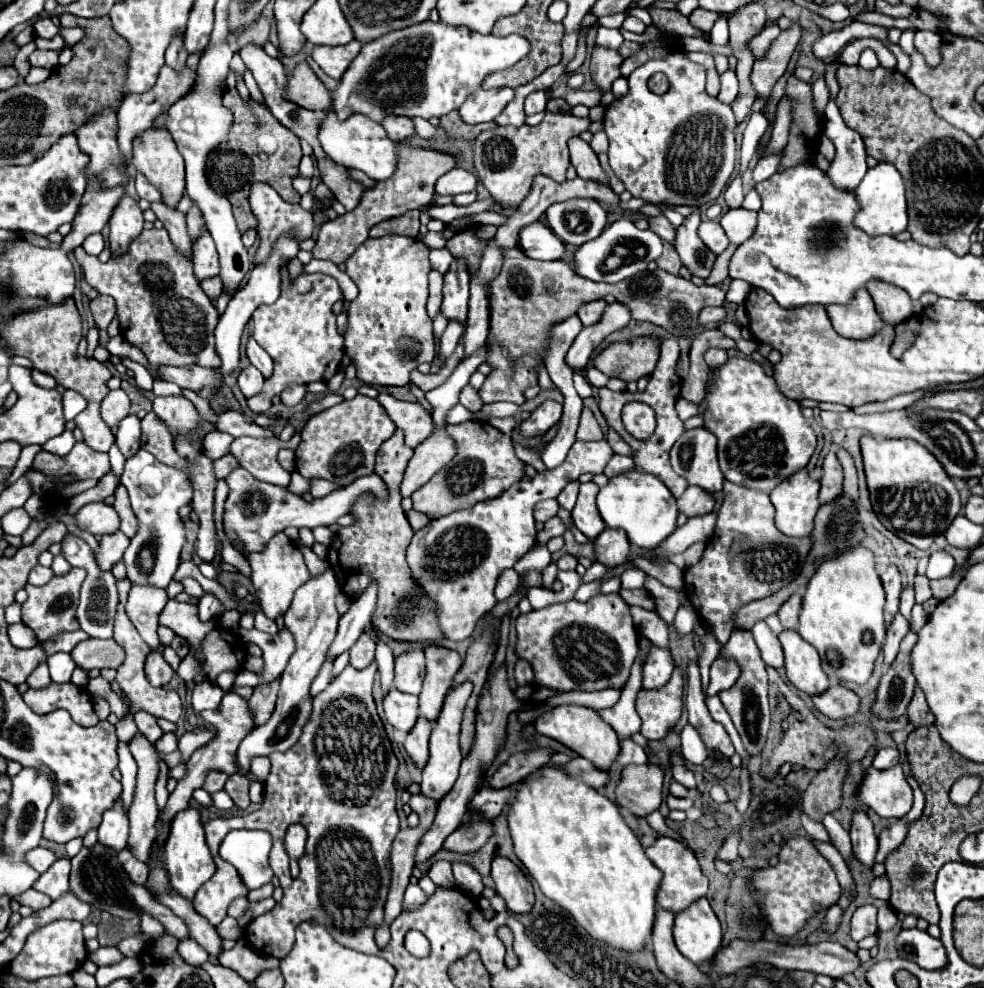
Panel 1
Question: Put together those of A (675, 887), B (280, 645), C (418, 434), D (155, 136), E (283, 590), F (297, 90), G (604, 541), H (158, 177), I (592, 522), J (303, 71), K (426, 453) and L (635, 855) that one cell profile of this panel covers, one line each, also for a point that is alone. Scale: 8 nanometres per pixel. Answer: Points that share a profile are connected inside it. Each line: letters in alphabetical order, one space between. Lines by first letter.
A
B
C
D H
E
F J
G
I
K
L

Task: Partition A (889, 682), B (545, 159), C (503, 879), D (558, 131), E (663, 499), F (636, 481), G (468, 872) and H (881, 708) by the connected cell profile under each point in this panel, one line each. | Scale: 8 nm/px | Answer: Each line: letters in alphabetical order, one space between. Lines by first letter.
A H
B D
C
E F
G

